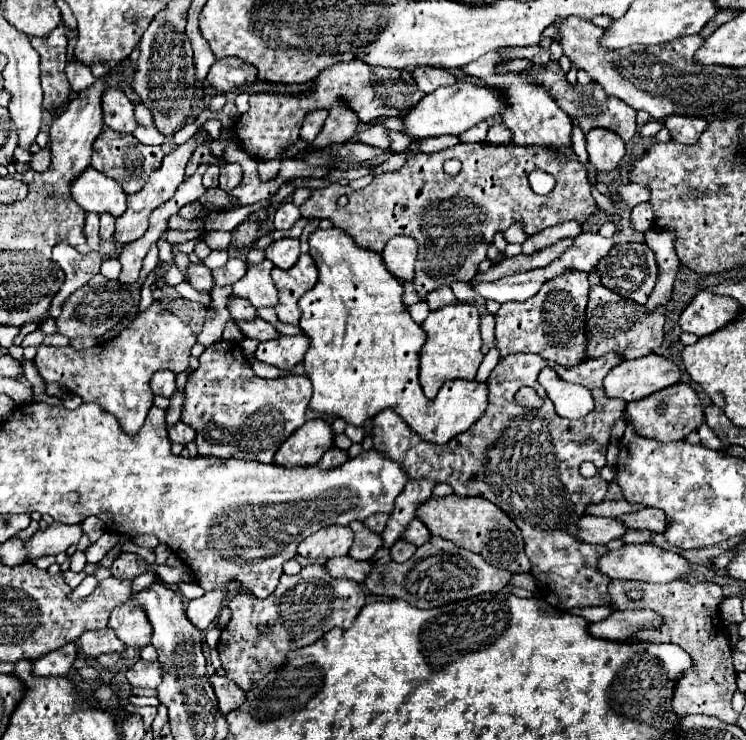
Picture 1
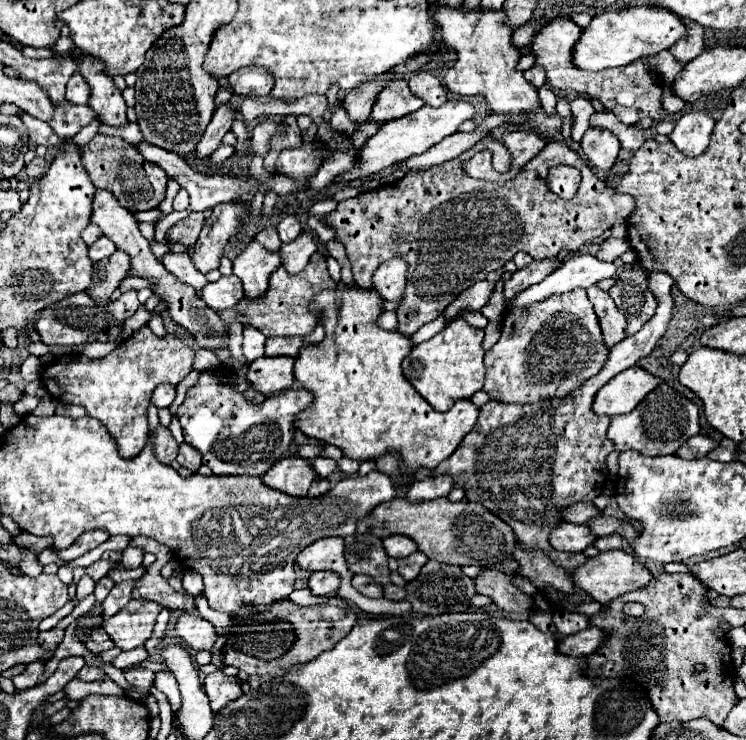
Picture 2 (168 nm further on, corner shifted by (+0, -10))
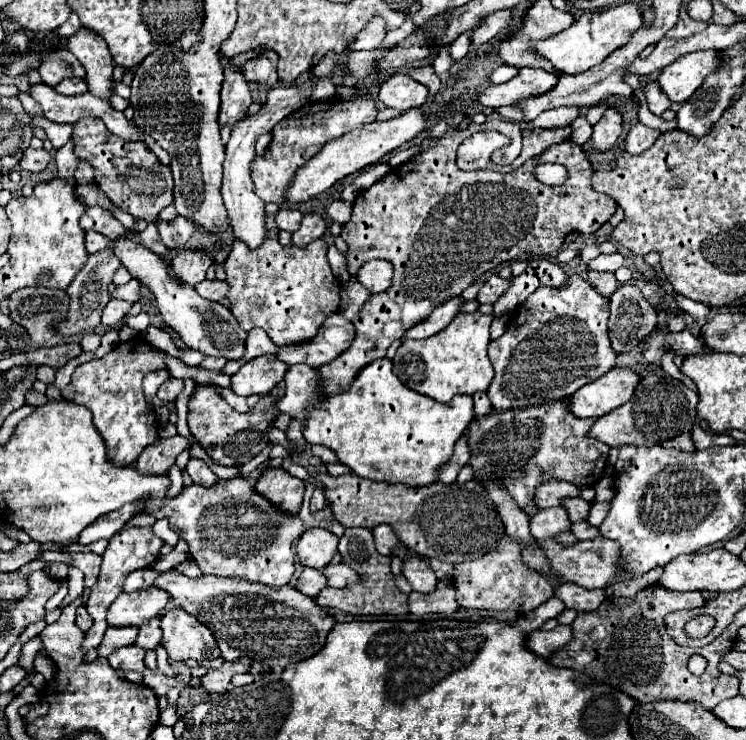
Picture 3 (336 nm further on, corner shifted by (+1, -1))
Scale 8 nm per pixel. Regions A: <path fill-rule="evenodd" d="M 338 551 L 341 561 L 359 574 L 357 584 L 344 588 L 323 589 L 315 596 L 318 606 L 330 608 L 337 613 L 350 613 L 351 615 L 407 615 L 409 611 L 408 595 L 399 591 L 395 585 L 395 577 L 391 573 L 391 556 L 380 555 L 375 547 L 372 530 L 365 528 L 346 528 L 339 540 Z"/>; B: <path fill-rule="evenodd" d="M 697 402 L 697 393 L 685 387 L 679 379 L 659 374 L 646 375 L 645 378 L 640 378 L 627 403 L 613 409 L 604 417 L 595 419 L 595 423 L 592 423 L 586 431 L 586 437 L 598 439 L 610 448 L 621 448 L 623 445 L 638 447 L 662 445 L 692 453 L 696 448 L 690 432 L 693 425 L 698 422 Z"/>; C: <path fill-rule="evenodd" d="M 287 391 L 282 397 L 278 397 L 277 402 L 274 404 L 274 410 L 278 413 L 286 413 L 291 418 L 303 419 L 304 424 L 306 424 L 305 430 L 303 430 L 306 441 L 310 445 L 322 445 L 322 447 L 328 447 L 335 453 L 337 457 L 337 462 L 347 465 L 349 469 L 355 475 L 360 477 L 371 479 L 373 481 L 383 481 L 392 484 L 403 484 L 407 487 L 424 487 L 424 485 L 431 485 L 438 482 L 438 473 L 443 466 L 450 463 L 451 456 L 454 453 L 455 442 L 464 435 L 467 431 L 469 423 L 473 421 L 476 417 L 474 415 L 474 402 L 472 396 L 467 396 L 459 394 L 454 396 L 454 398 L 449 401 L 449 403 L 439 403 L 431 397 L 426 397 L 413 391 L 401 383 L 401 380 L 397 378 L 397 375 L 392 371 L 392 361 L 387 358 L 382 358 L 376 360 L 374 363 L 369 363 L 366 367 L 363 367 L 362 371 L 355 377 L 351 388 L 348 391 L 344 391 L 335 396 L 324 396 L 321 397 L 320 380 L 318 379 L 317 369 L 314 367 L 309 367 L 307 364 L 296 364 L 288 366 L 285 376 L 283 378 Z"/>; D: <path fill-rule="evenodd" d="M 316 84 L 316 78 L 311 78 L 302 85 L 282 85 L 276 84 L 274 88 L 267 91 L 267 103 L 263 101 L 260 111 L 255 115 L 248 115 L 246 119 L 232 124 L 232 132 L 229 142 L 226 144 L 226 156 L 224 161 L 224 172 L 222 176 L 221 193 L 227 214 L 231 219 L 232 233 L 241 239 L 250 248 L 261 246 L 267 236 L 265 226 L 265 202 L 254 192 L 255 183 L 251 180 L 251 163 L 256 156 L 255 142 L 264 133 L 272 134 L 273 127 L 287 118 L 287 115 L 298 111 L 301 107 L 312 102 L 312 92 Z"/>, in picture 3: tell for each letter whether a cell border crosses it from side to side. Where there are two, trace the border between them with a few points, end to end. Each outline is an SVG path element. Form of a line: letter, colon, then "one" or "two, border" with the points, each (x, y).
A: one
B: two, border (689, 433), (678, 434), (664, 440), (660, 444)
C: one
D: one

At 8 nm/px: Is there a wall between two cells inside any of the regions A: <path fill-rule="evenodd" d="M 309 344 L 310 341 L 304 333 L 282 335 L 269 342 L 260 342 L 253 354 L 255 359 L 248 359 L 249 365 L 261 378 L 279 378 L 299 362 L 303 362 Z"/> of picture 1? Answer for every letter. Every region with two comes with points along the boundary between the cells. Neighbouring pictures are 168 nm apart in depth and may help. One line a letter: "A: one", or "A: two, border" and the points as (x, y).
A: two, border (255, 359), (257, 358), (269, 365), (273, 365), (282, 373)

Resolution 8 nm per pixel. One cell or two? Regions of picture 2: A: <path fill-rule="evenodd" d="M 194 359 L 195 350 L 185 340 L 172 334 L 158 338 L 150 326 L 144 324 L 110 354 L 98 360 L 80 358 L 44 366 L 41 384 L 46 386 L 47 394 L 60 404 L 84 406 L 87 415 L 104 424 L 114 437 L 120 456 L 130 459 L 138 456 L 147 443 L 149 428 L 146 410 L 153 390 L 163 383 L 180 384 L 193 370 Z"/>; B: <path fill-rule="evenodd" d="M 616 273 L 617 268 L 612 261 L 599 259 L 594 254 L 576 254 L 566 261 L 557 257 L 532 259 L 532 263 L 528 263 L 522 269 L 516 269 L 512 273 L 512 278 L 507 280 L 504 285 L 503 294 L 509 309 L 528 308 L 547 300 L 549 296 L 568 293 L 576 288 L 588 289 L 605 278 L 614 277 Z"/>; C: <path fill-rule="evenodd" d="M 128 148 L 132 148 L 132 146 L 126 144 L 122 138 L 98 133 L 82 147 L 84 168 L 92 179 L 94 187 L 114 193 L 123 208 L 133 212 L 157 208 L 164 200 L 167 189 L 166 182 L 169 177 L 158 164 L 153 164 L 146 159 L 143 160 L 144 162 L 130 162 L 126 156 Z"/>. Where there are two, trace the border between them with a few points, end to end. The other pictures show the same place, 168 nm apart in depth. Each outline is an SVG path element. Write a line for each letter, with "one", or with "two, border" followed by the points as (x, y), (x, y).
A: one
B: two, border (563, 261), (554, 271), (536, 283), (521, 289), (508, 302), (508, 305)
C: one

